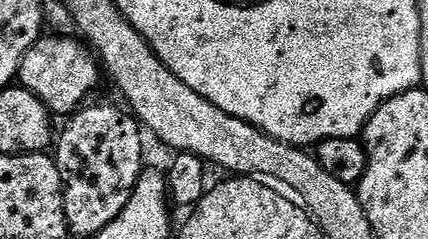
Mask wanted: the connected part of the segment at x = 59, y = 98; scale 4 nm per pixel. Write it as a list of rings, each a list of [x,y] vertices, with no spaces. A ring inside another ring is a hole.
[[[43,36],[24,56],[17,81],[32,92],[50,110],[51,115],[73,116],[87,105],[90,93],[98,86],[100,63],[85,41],[74,38],[50,38]]]

